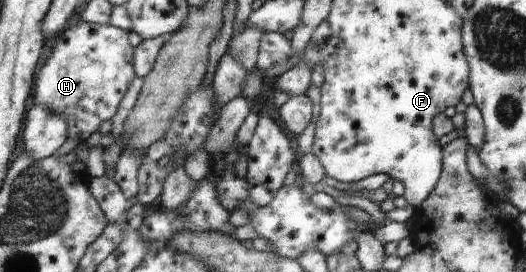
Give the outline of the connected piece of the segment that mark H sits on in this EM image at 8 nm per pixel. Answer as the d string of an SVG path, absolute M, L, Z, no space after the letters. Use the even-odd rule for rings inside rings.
M83 22L74 27L68 27L62 35L54 39L42 69L39 69L38 81L34 85L34 104L48 107L54 113L62 115L68 125L68 138L80 137L90 141L90 137L94 137L94 133L98 133L98 129L101 129L101 124L112 120L112 117L116 115L120 101L124 99L132 79L137 76L133 65L134 55L135 50L130 44L129 32L117 26Z

